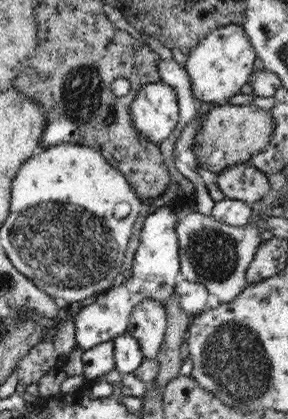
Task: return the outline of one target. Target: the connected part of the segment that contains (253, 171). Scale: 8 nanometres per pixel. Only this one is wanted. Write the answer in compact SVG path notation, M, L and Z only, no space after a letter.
M242 163L212 176L226 199L253 203L270 192L267 173L250 163Z

